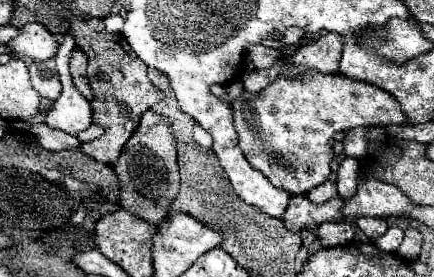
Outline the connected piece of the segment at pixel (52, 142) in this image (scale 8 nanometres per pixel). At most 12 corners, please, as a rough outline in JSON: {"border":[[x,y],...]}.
{"border":[[46,123],[32,127],[46,149],[80,149],[76,137],[50,129]]}

